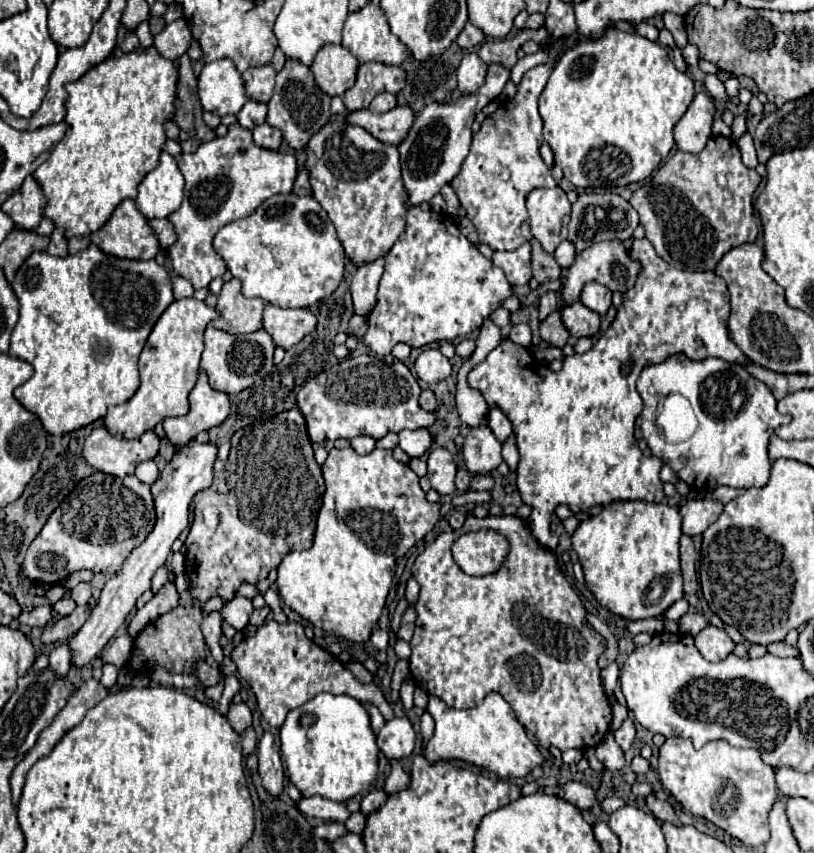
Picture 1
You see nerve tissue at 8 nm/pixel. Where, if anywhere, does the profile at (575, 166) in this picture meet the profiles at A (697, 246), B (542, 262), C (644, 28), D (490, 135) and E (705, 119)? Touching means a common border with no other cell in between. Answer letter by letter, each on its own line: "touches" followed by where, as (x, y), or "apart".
A: touches (663, 160)
B: apart
C: touches (645, 37)
D: touches (539, 98)
E: touches (679, 120)

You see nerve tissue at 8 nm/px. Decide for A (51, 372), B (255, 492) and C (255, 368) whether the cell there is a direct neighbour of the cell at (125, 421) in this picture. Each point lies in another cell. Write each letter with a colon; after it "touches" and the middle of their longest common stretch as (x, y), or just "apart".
A: touches (138, 361)
B: apart
C: touches (203, 348)

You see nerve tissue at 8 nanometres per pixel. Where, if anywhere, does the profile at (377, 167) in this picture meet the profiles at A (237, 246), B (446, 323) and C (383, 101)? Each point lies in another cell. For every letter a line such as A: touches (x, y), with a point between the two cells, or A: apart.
A: touches (332, 224)
B: touches (402, 233)
C: apart

